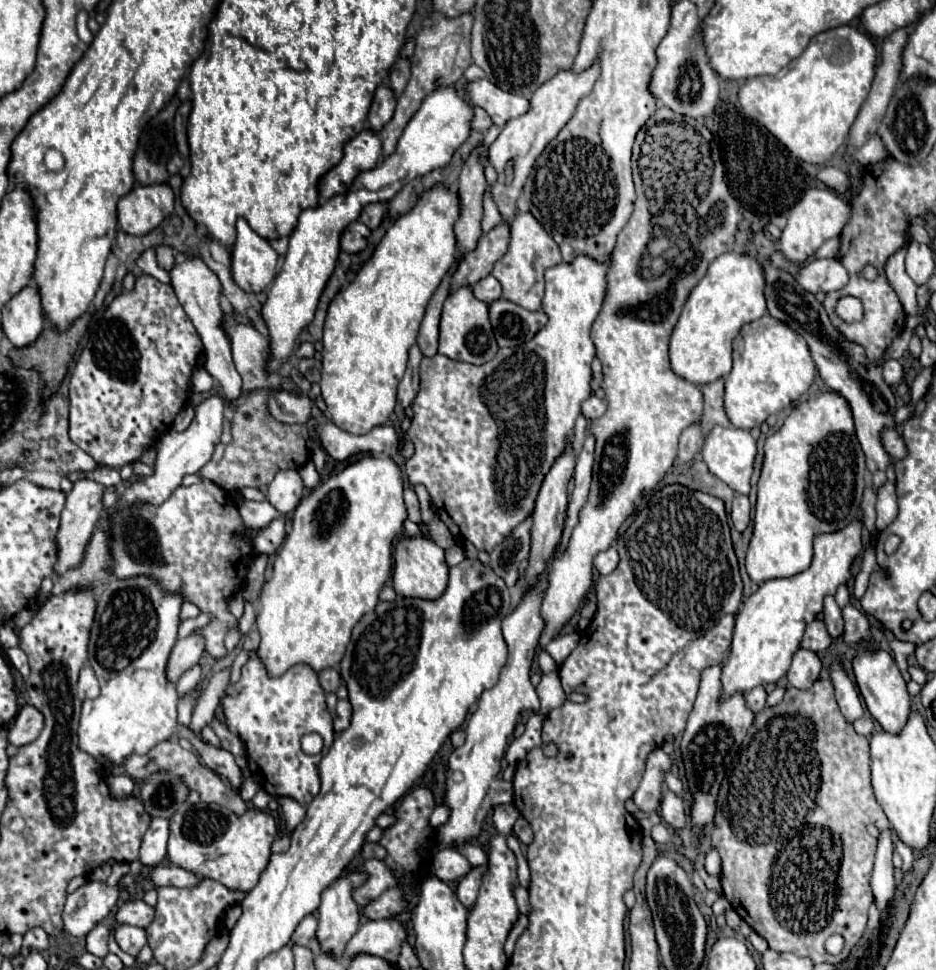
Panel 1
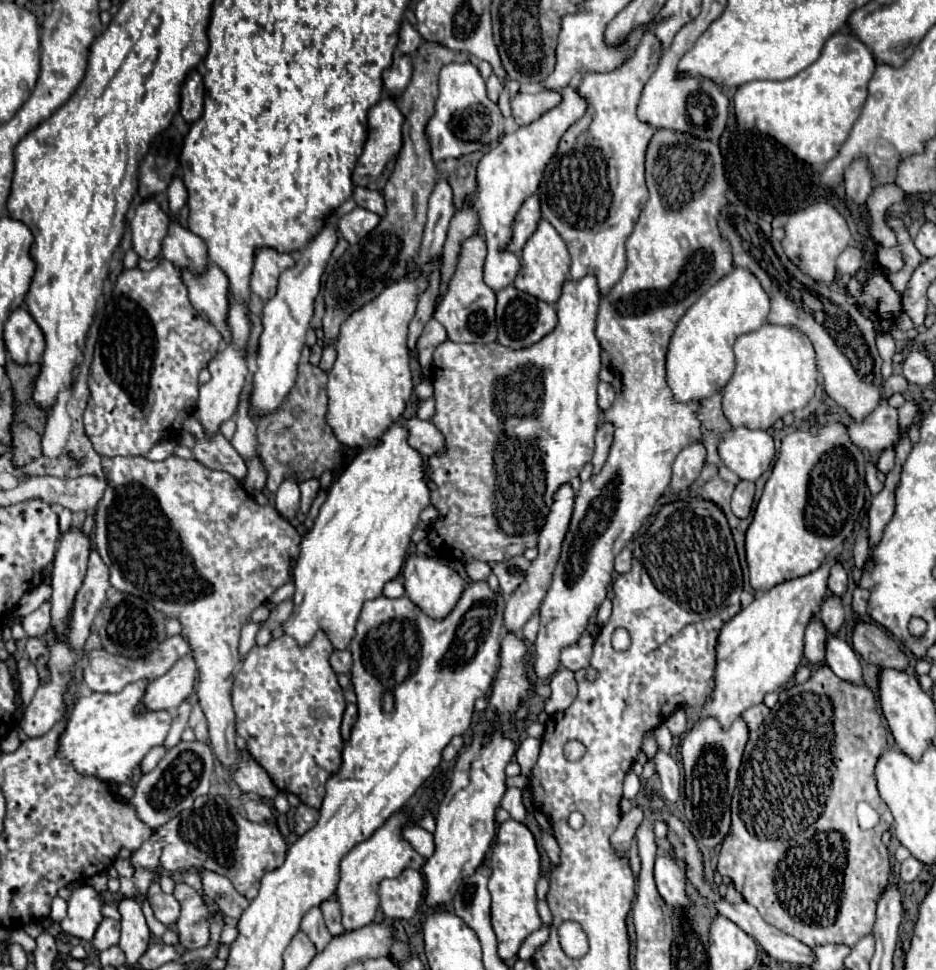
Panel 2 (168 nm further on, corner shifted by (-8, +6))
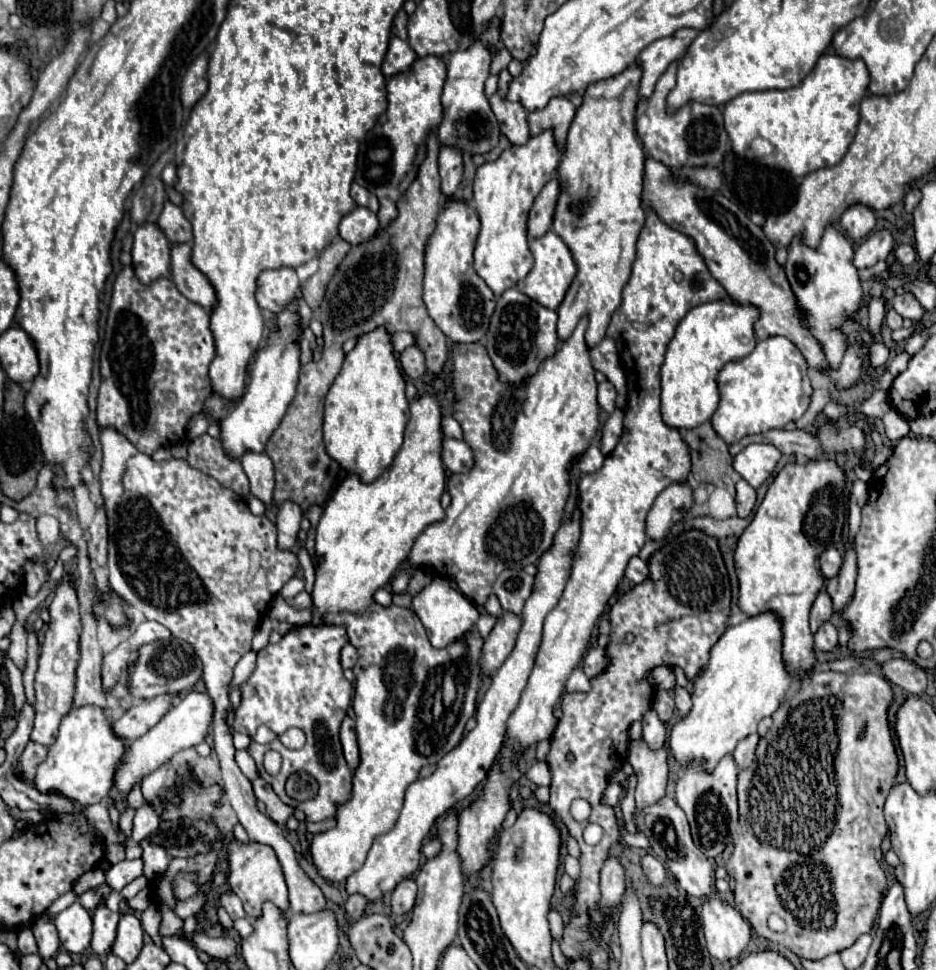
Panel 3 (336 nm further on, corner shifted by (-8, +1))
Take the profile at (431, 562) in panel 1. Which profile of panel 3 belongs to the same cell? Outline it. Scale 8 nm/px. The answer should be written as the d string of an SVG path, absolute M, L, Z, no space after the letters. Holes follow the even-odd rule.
M445 578L431 580L431 584L427 584L419 594L415 594L411 608L419 616L423 626L427 628L427 636L431 644L437 648L443 648L445 644L451 644L453 640L457 640L457 636L473 628L473 624L479 618L479 610L475 608L475 604L467 596L463 596L459 590L455 590L451 582Z

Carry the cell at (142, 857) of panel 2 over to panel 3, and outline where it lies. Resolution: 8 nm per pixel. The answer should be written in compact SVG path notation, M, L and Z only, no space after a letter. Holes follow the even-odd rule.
M137 858L137 860L123 860L115 866L109 868L107 872L107 884L113 888L113 890L121 890L123 886L127 886L129 882L133 882L135 878L143 876L143 860Z

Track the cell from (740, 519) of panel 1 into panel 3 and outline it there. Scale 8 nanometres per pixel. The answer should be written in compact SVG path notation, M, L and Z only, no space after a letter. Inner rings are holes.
M737 482L737 516L747 518L755 506L755 490L745 482Z

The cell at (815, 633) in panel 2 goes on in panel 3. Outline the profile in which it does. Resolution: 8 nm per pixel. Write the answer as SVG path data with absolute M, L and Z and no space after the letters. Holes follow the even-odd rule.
M819 592L819 596L817 596L815 602L813 602L811 618L809 618L809 622L811 622L811 632L815 634L815 632L819 630L819 626L821 626L823 622L827 622L831 616L833 616L833 608L831 608L829 596L827 596L827 592Z

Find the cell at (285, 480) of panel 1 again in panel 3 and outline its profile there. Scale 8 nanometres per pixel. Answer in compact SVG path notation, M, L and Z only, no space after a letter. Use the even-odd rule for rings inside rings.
M287 500L287 502L281 504L281 508L277 512L277 520L275 520L275 524L277 524L277 544L281 544L281 548L285 548L285 550L293 548L293 544L297 540L301 518L303 518L303 512L295 502Z

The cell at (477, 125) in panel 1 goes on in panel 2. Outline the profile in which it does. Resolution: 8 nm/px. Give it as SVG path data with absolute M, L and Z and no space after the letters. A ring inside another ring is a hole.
M491 75L491 77L487 79L487 95L489 95L489 99L491 99L491 101L497 101L501 91L503 91L503 85L499 83L499 79L497 79L495 75Z

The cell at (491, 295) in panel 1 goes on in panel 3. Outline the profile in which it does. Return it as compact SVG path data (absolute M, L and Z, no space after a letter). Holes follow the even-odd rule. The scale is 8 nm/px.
M549 128L531 136L527 144L509 146L497 160L481 164L475 172L473 206L481 220L481 232L475 246L475 270L495 296L513 288L533 268L533 254L527 248L527 214L541 188L555 178L559 158L561 150Z

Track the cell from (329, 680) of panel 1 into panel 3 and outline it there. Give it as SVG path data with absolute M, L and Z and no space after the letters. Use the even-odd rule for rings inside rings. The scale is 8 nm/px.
M345 644L341 650L341 666L343 668L353 668L357 662L357 650L353 648L353 644Z

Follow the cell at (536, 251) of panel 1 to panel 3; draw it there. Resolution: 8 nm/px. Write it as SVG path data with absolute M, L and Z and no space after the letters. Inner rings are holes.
M547 230L545 236L531 240L531 242L529 242L529 248L531 248L531 252L533 252L535 266L533 266L533 270L517 284L517 288L519 288L523 294L527 294L531 300L539 302L541 306L555 310L555 308L561 304L561 300L563 300L563 296L565 296L565 292L567 292L567 288L569 288L569 284L571 284L575 272L577 272L575 262L573 262L573 258L571 258L571 252L569 252L569 248L565 246L565 242L563 242L553 230Z

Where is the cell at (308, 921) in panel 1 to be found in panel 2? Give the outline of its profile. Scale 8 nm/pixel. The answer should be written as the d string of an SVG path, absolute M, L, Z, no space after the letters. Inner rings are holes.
M335 897L327 899L325 903L321 903L321 909L323 909L323 917L325 917L325 925L329 929L331 935L341 935L345 929L341 925L341 907L337 903Z

